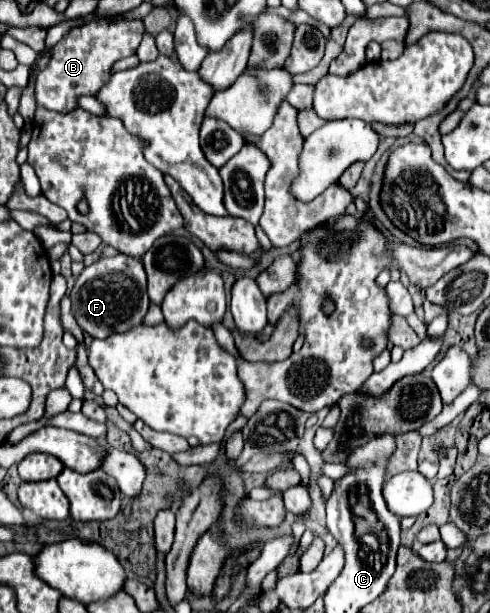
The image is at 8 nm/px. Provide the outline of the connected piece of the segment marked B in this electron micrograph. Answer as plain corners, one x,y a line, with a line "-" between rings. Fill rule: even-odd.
92,21
84,27
72,29
52,53
46,69
40,71
36,79
36,103
52,111
72,111
80,95
94,95
110,77
110,67
114,61
134,55
144,33
142,21
110,23
110,21

